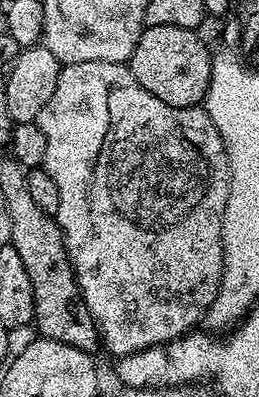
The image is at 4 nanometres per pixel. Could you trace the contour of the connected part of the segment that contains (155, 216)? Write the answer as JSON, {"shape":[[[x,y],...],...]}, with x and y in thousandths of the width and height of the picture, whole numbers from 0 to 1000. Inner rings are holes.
{"shape":[[[290,156],[239,169],[212,237],[181,247],[181,267],[151,277],[135,307],[166,327],[166,348],[181,348],[166,421],[181,438],[197,438],[197,448],[212,448],[212,469],[228,469],[228,529],[212,552],[251,602],[251,627],[282,662],[297,718],[313,723],[328,766],[351,781],[359,809],[375,814],[398,877],[436,902],[502,897],[556,877],[649,866],[757,829],[772,819],[761,814],[795,804],[807,771],[830,756],[830,741],[853,718],[853,683],[869,668],[853,630],[853,562],[884,486],[884,401],[861,348],[846,327],[830,327],[830,307],[815,307],[788,270],[680,272],[645,267],[645,257],[614,257],[598,237],[568,237],[568,227],[521,207],[521,186],[506,186],[494,159]]]}

